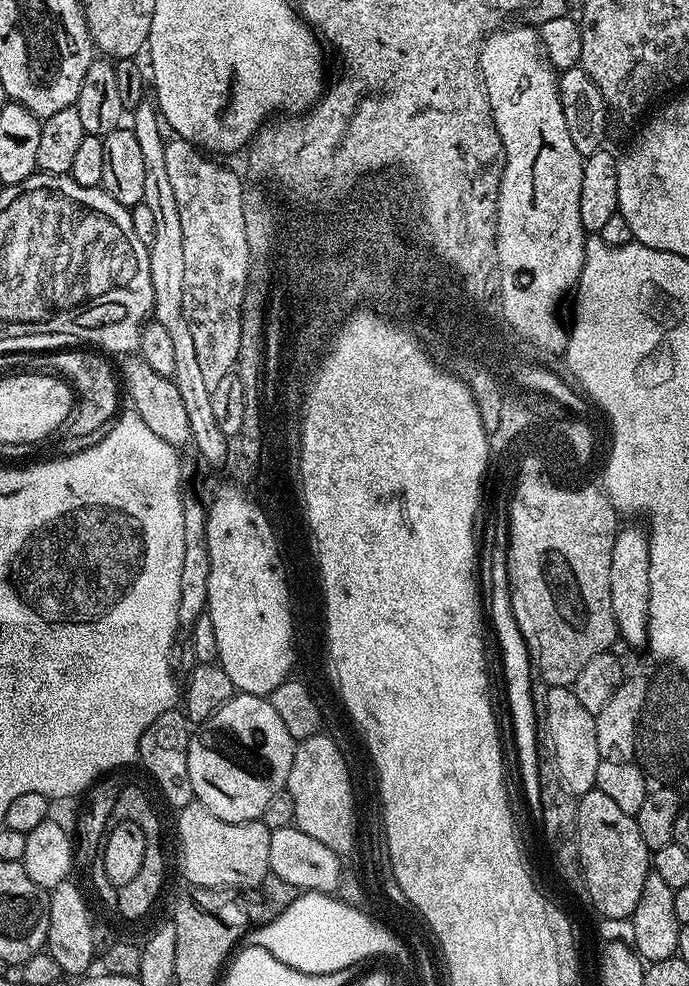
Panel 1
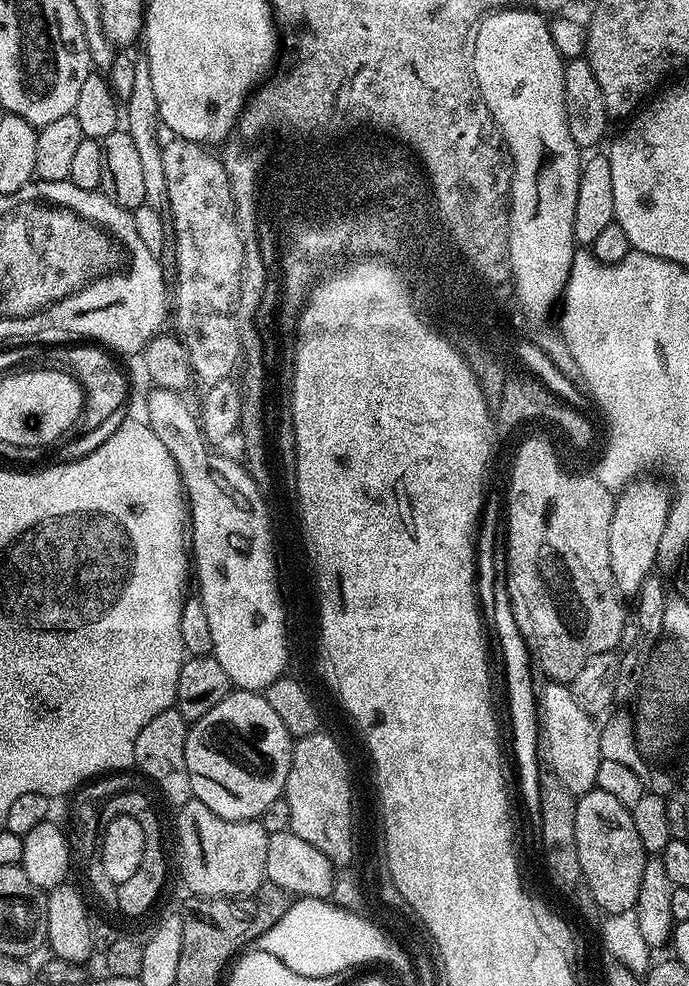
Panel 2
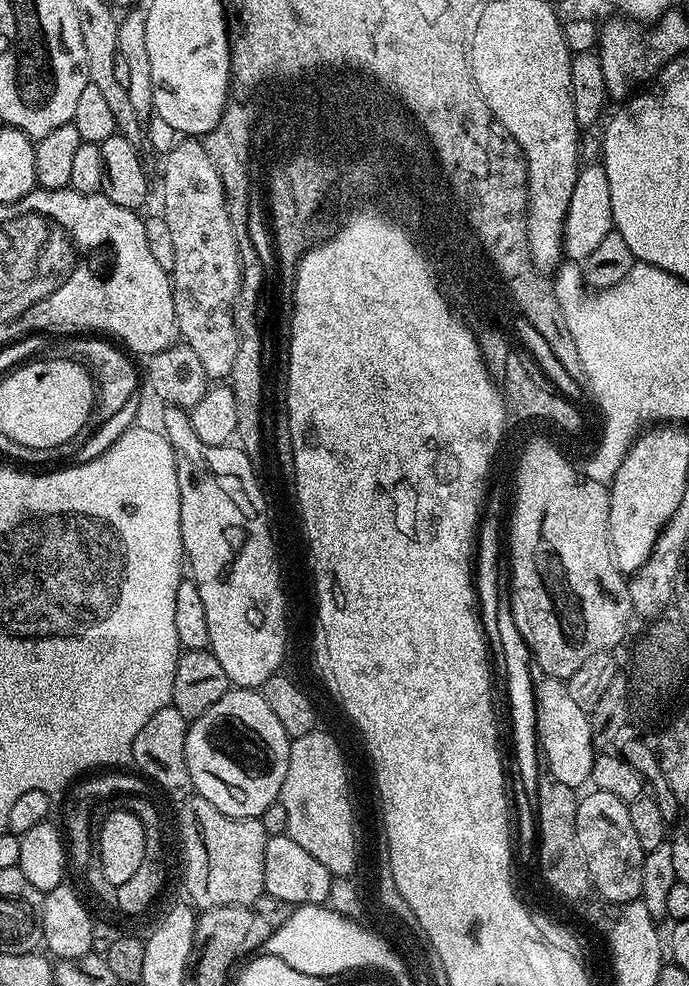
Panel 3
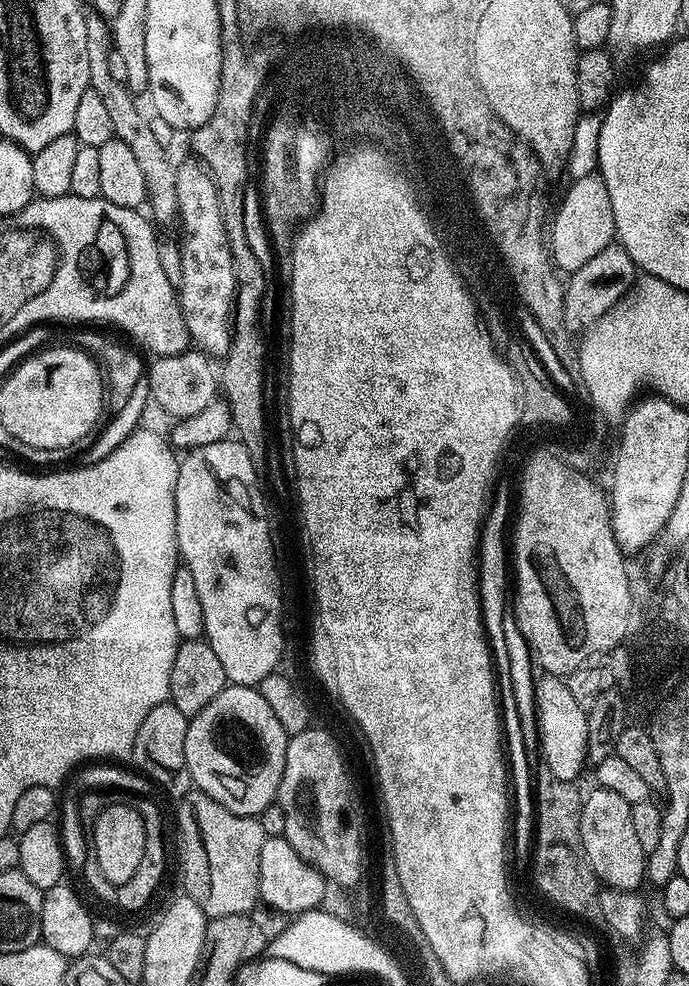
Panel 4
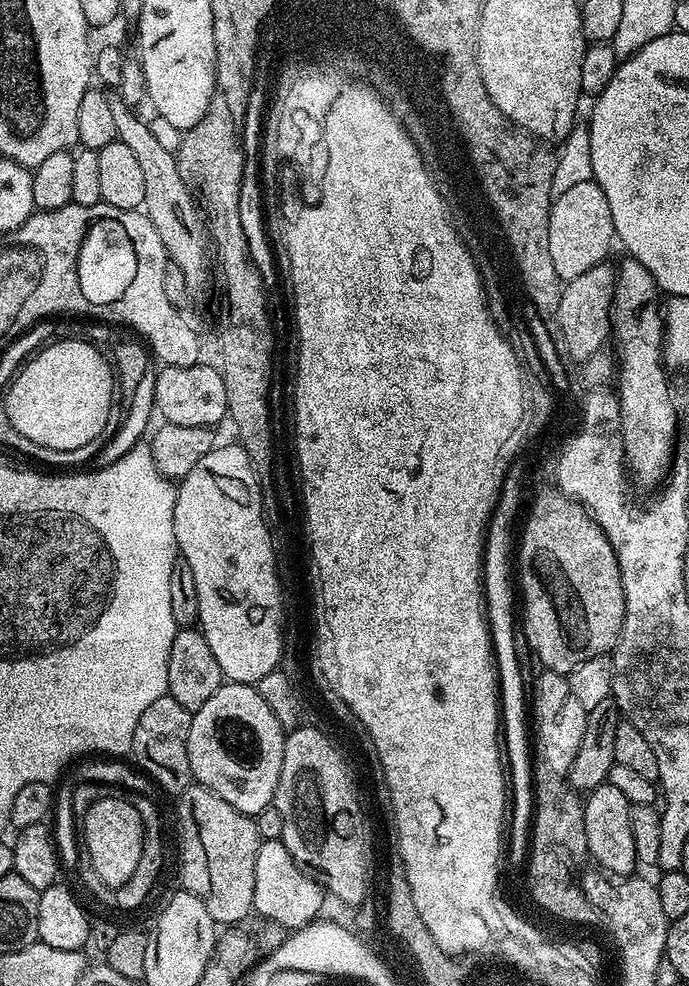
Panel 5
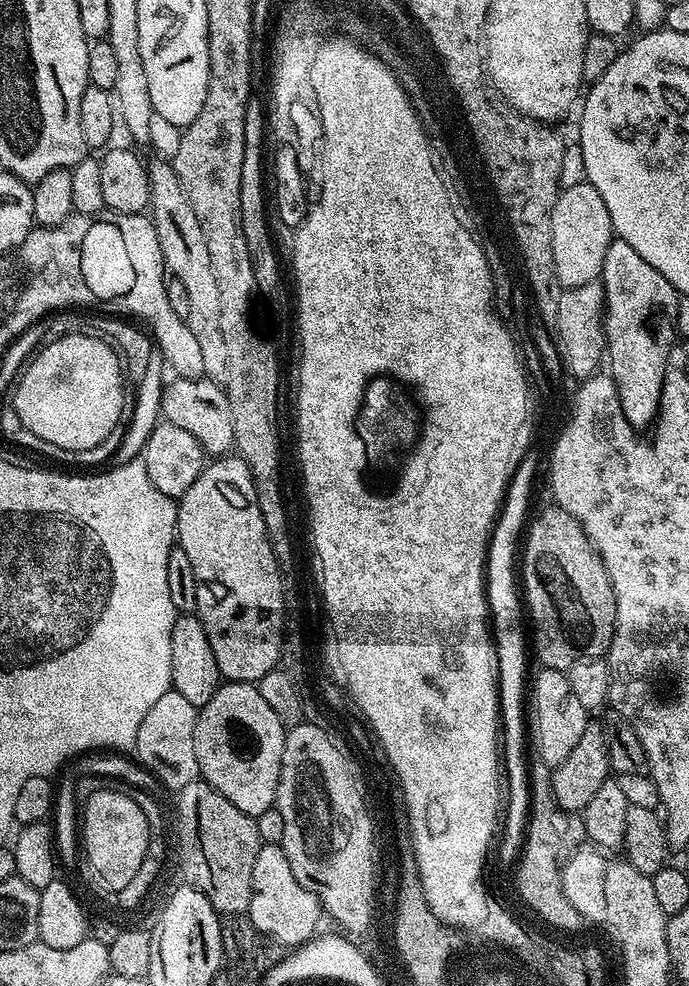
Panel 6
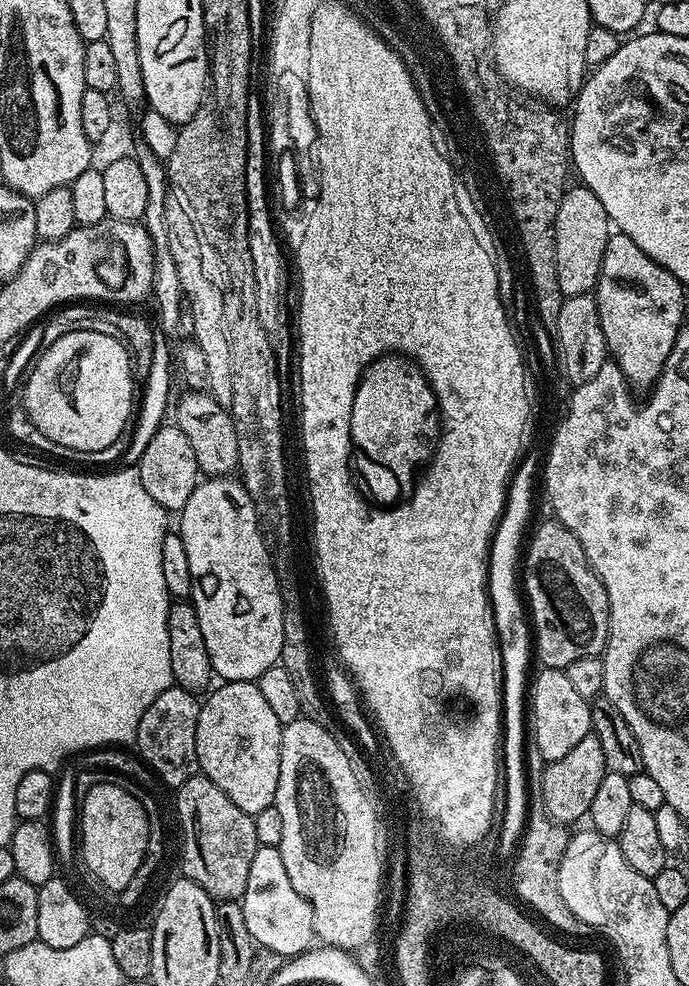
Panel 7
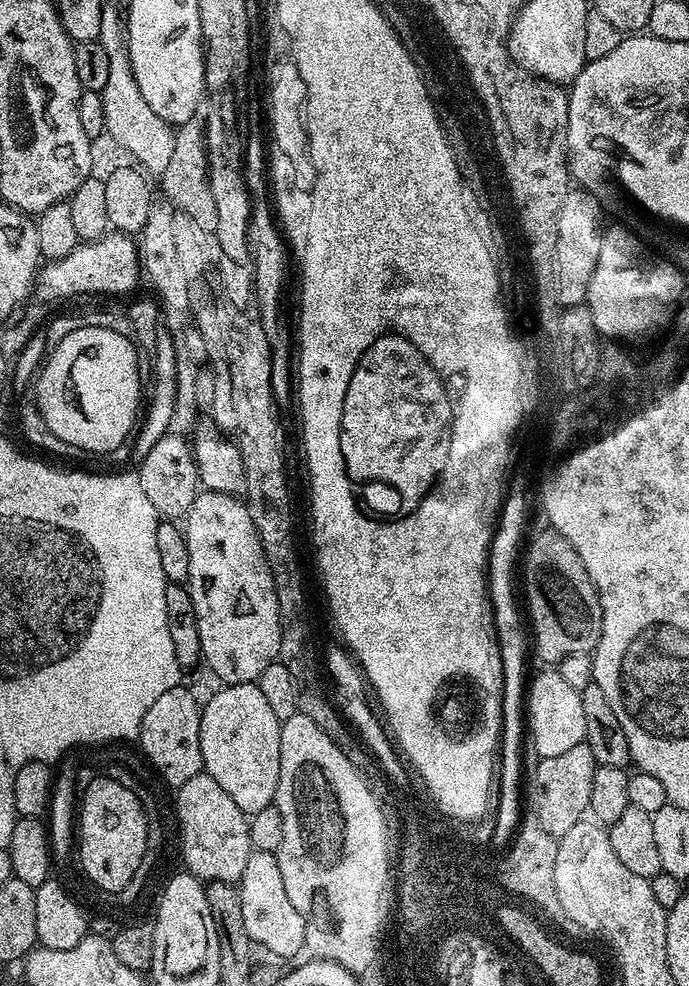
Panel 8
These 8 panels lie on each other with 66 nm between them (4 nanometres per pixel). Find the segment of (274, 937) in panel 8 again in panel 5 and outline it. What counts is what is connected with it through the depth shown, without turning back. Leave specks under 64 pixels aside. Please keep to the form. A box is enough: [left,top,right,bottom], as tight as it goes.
[252,839,325,929]

